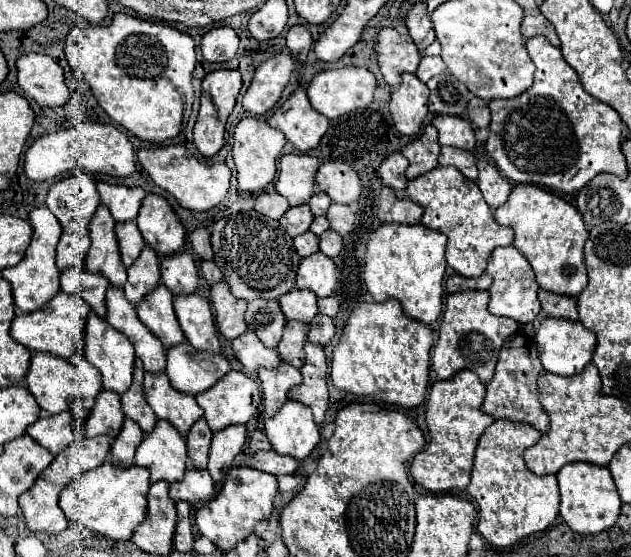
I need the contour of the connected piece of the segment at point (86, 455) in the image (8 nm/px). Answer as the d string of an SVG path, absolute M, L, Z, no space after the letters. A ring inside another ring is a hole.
M92 437L92 439L76 439L68 449L64 449L64 453L60 453L52 465L42 473L42 477L38 477L38 481L18 497L18 503L20 503L20 509L24 513L24 519L26 519L26 527L34 533L62 533L68 525L68 519L66 515L62 513L62 509L58 507L58 497L60 497L60 491L70 483L74 481L80 473L86 473L86 471L92 471L92 469L98 469L110 455L110 439L108 437Z

